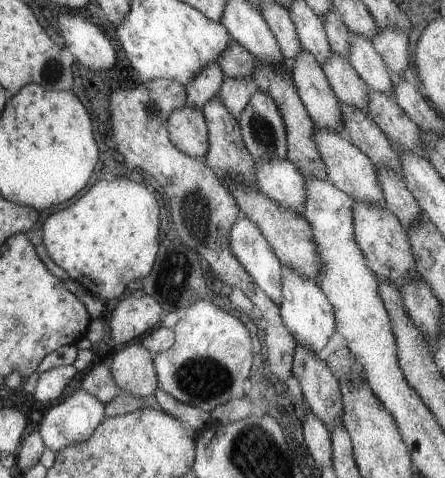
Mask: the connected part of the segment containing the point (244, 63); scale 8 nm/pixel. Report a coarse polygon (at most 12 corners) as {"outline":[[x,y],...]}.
{"outline":[[231,39],[217,60],[224,78],[248,80],[255,59]]}

